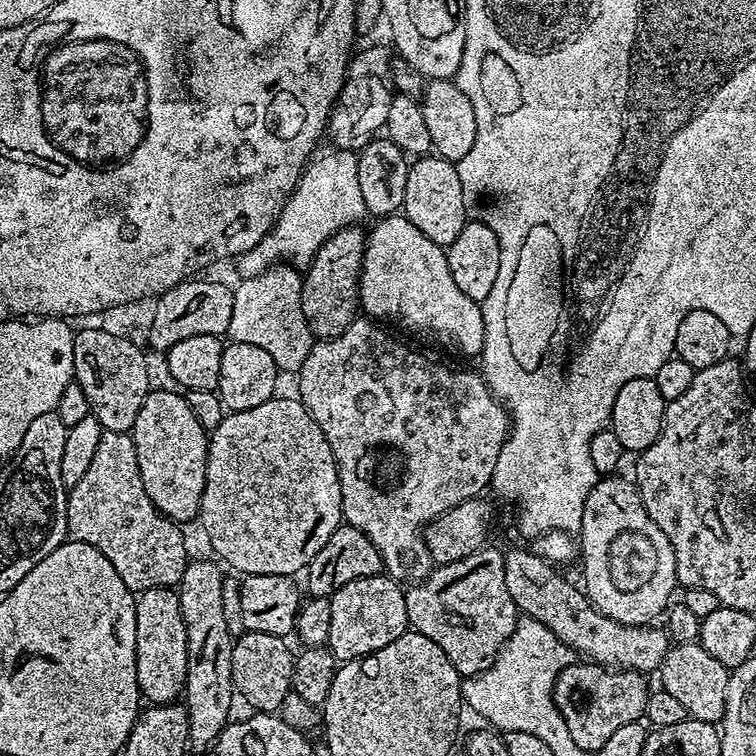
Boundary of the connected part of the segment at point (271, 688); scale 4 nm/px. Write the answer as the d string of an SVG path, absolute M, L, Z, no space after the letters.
M247 631L243 636L235 637L232 646L232 687L235 695L240 696L249 704L249 709L256 712L276 714L283 709L284 700L292 692L292 665L294 663L293 649L288 649L289 641L283 636L262 634Z

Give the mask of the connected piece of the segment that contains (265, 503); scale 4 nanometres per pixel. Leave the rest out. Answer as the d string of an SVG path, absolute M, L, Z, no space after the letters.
M280 399L262 402L254 410L228 412L208 437L206 482L198 518L206 526L206 534L210 534L213 553L244 576L274 574L292 578L297 575L295 572L303 573L342 523L338 466L326 434L322 434L322 426L314 422L299 399Z

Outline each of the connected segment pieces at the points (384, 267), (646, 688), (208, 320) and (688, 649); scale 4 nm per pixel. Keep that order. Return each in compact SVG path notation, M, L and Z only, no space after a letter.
M402 214L385 216L375 223L372 232L370 228L367 233L364 261L360 267L360 306L363 315L376 322L397 320L402 327L420 336L429 336L440 344L449 344L464 356L479 357L484 351L484 309L458 290L450 274L447 251L441 245L430 242L430 238L426 238L426 234L422 234L422 230L418 230L418 226Z
M574 662L570 666L566 666L566 670L562 670L562 674L558 674L552 697L566 722L566 730L570 730L570 738L574 738L574 742L578 746L582 746L582 750L594 754L610 739L610 734L616 733L622 726L630 726L630 722L640 720L644 716L650 691L650 685L644 680L647 680L645 673L617 670L591 662Z
M189 278L178 286L155 297L157 309L154 320L147 328L147 347L157 348L160 354L167 353L170 346L182 342L185 338L198 338L198 334L210 334L223 337L230 326L231 307L234 304L231 287L219 284L216 280Z
M699 642L672 644L658 669L659 687L662 691L673 696L678 702L682 702L682 706L686 706L691 719L714 725L719 725L721 718L724 717L729 675L730 669L722 666L718 658L706 654L706 650Z

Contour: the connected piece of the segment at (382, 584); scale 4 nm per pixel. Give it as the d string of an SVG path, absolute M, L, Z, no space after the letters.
M387 574L358 578L354 582L346 582L342 590L330 597L330 638L326 647L336 655L337 661L360 660L363 656L382 650L382 646L390 646L394 638L409 631L408 615L406 614L405 589Z

